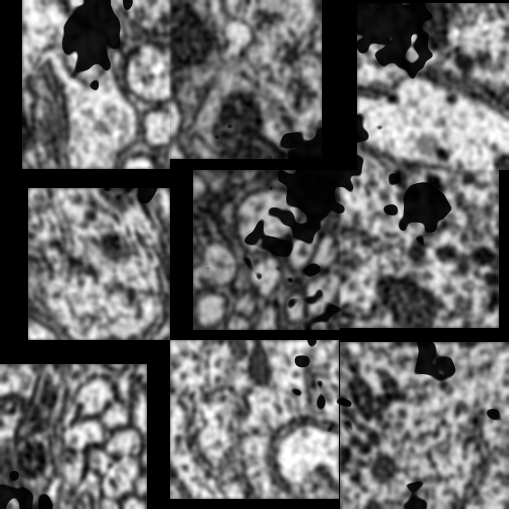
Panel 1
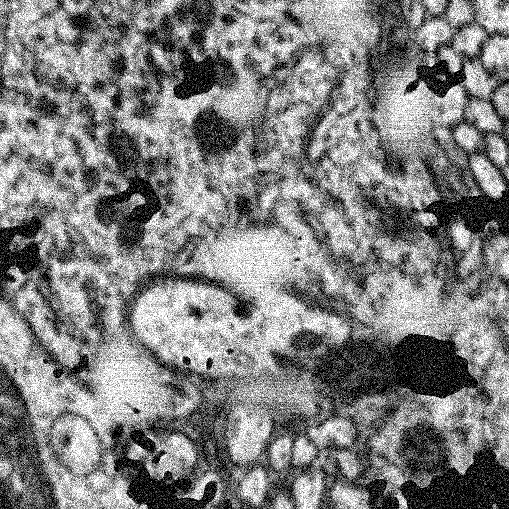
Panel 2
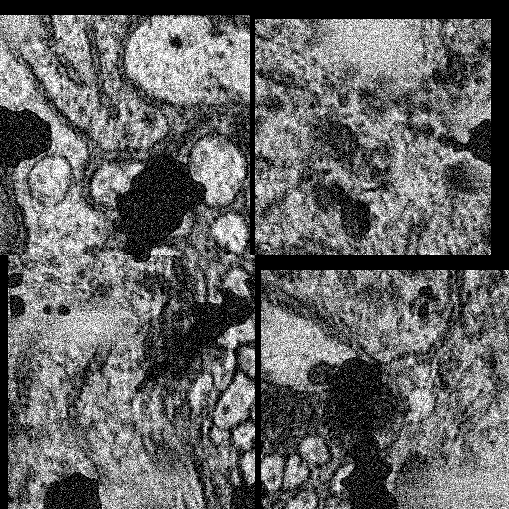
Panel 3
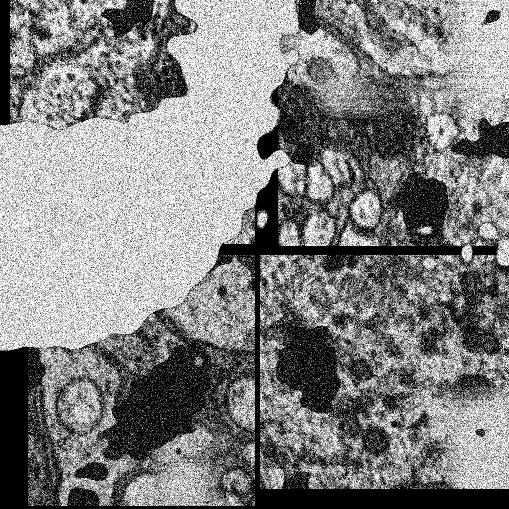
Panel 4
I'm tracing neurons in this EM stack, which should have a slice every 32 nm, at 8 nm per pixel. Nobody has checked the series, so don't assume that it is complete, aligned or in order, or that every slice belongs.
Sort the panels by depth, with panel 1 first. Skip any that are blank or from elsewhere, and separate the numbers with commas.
1, 3, 2, 4

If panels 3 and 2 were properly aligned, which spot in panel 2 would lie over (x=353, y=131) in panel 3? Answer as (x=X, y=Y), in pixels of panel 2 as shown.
(x=132, y=138)

